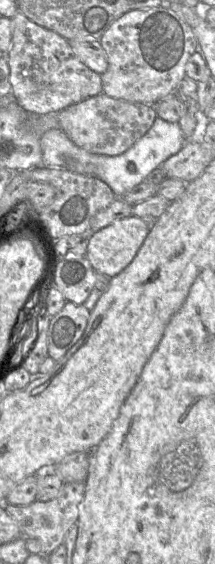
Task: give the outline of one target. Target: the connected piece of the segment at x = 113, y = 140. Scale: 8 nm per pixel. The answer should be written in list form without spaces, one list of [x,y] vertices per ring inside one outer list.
[[[105,93],[88,97],[58,112],[59,128],[75,145],[90,153],[108,156],[117,156],[128,150],[152,127],[156,117],[157,111],[155,105],[116,99],[106,95]]]

